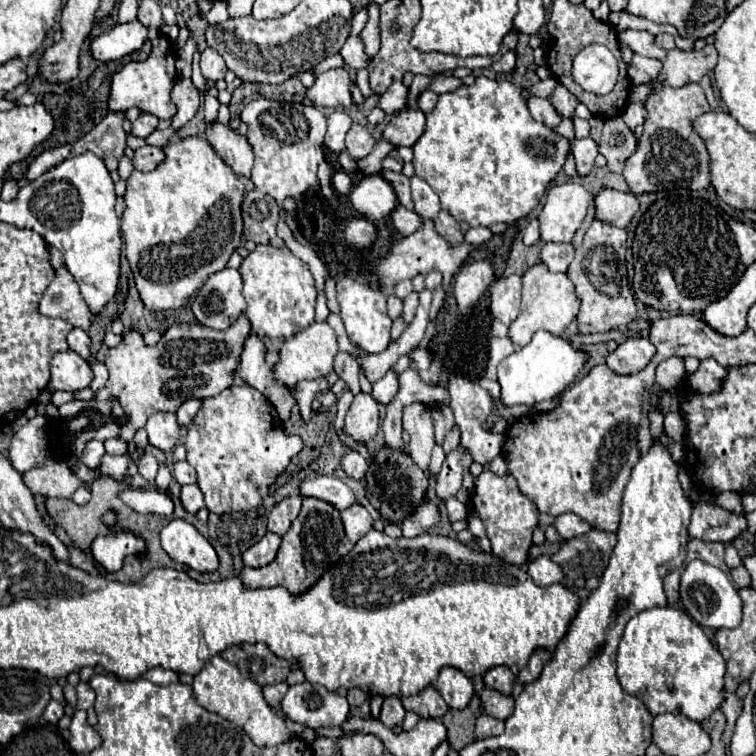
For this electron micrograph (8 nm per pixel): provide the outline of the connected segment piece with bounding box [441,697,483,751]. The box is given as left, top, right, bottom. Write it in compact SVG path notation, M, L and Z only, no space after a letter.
M475 697L465 709L461 711L455 711L455 709L449 709L441 721L443 725L447 727L447 741L451 745L451 749L455 751L461 751L461 747L469 745L475 741L475 721L477 717L483 713L483 707L481 707L481 701L479 697Z

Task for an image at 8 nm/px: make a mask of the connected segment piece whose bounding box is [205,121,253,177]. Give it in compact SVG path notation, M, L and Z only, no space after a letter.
M215 121L215 123L207 125L205 137L215 147L215 151L225 159L225 163L229 163L229 167L233 167L233 171L237 171L237 175L243 175L243 177L251 175L253 147L249 145L245 135L237 133L229 125L225 127L223 123Z

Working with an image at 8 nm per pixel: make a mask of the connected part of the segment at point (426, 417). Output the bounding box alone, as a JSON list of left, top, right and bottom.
[403,403,435,473]

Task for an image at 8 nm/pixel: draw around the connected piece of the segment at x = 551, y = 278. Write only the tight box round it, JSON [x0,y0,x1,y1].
[509,263,579,345]

